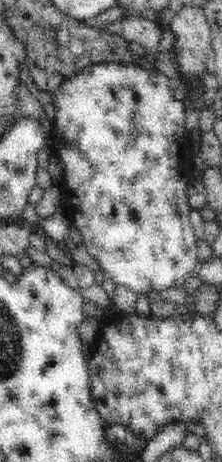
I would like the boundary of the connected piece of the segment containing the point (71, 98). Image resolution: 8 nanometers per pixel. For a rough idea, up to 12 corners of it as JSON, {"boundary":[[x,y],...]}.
{"boundary":[[99,63],[57,90],[49,146],[115,286],[199,264],[185,94]]}

